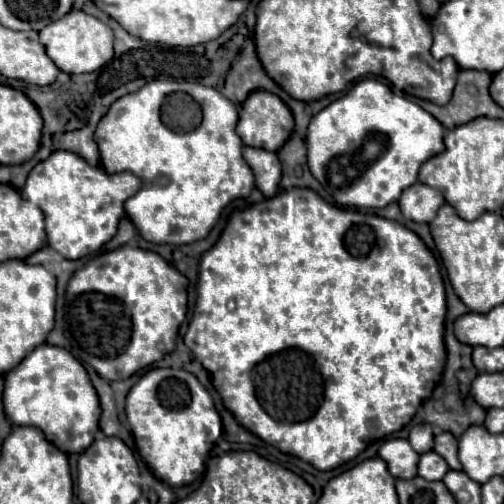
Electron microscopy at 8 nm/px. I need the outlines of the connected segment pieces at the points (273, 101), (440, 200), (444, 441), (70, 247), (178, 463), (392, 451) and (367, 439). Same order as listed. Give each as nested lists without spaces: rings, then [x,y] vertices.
[[[254,91],[242,105],[236,133],[248,147],[278,151],[292,129],[294,117],[282,99],[270,91]]]
[[[414,183],[400,197],[402,215],[416,223],[432,223],[440,205],[444,205],[444,195],[424,183]]]
[[[438,433],[434,451],[446,459],[450,469],[454,469],[454,471],[462,469],[462,465],[458,461],[458,441],[456,441],[456,437],[452,433]]]
[[[54,151],[46,161],[38,163],[30,171],[20,195],[24,195],[24,199],[36,203],[42,209],[44,219],[46,219],[48,245],[66,259],[80,259],[80,257],[86,257],[86,255],[98,251],[104,243],[108,243],[114,237],[114,233],[118,229],[118,221],[124,215],[124,201],[128,197],[132,197],[140,187],[142,187],[142,181],[136,179],[132,173],[124,171],[124,173],[108,175],[100,167],[90,167],[82,157],[78,157],[74,153]]]
[[[150,369],[128,393],[126,419],[134,435],[138,453],[152,467],[154,475],[170,487],[180,487],[196,481],[204,473],[204,461],[222,433],[221,418],[206,387],[188,371],[182,369],[182,381],[174,377],[172,369]]]
[[[386,439],[380,445],[378,455],[388,463],[388,471],[396,479],[414,479],[418,475],[420,455],[412,451],[406,439]]]
[[[294,187],[280,191],[274,199],[264,199],[262,203],[256,203],[244,211],[234,211],[218,243],[202,255],[198,301],[188,325],[188,333],[184,335],[184,343],[210,373],[212,385],[220,393],[222,403],[238,419],[238,423],[282,453],[294,455],[320,471],[332,471],[352,461],[372,441],[400,431],[406,423],[410,423],[422,401],[432,395],[432,389],[440,381],[446,363],[444,319],[446,293],[438,263],[414,231],[390,219],[334,207],[326,203],[316,191]]]

